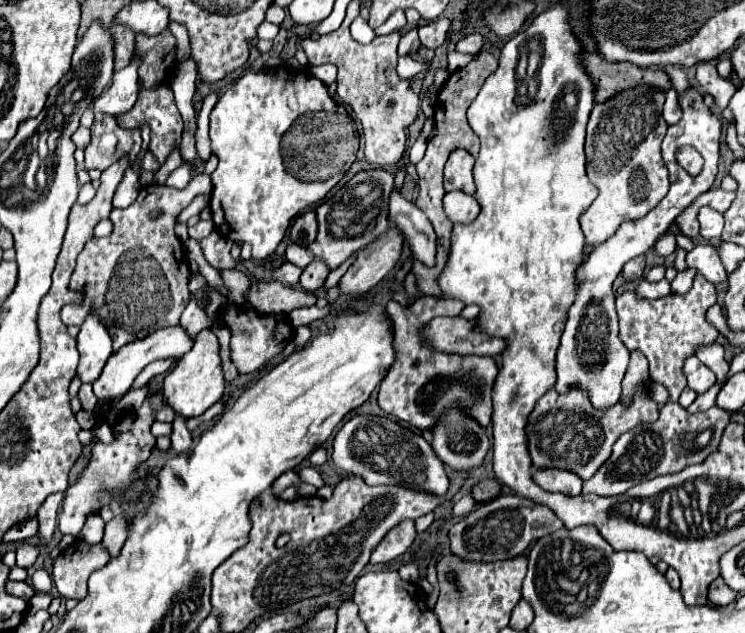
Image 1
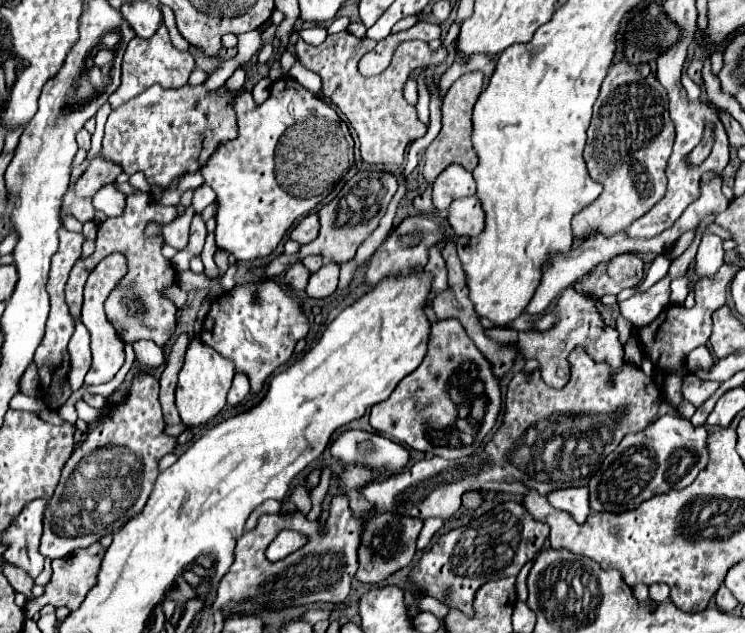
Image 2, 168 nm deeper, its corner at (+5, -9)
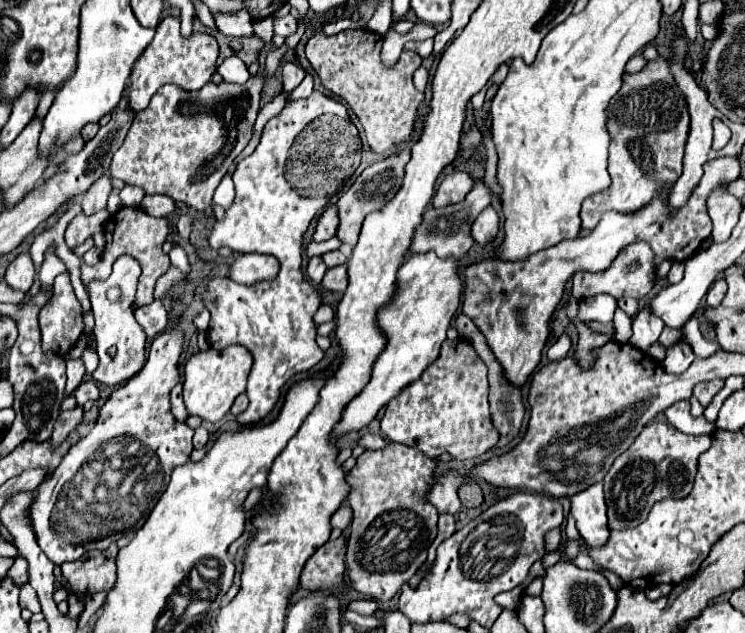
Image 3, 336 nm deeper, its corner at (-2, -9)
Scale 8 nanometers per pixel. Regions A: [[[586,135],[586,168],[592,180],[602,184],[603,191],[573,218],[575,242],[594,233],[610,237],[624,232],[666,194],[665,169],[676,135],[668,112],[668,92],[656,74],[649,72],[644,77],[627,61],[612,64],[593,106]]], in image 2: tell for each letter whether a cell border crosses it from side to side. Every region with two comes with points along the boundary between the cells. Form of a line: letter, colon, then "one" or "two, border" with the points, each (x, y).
A: one

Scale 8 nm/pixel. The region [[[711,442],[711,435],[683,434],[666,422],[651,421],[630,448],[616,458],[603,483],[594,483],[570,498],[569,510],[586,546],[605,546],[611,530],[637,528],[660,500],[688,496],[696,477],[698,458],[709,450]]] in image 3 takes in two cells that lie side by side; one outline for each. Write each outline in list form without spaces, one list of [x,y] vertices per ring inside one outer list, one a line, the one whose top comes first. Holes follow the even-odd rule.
[[[651,421],[639,436],[634,439],[628,450],[625,450],[613,462],[603,481],[605,501],[607,504],[608,524],[611,530],[637,528],[650,513],[656,502],[666,498],[682,499],[692,491],[698,469],[700,454],[709,450],[711,435],[683,434],[666,422]]]
[[[594,483],[586,490],[574,494],[569,509],[577,530],[590,548],[600,548],[608,543],[611,529],[608,524],[607,504],[603,483]]]

